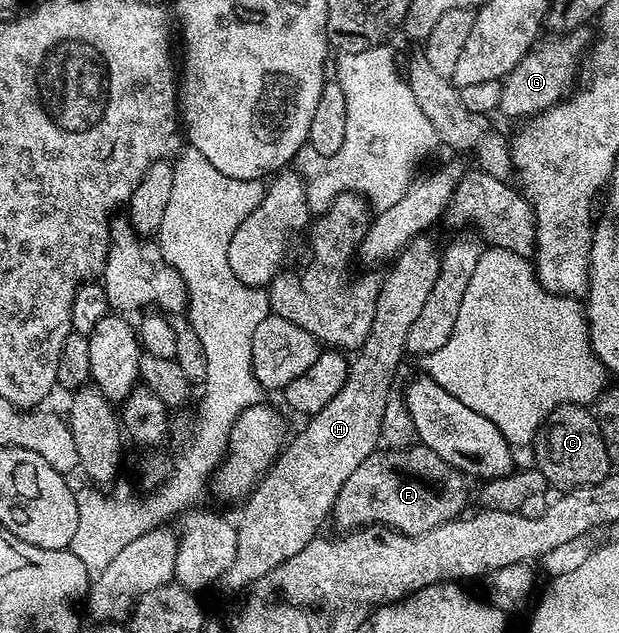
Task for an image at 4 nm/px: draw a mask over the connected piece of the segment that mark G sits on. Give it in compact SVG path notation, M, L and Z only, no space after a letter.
M564 35L553 40L556 42L549 53L543 43L537 44L509 71L499 88L500 105L510 116L516 117L521 113L524 119L531 118L555 105L573 88L572 80L576 77L576 39L575 36Z

